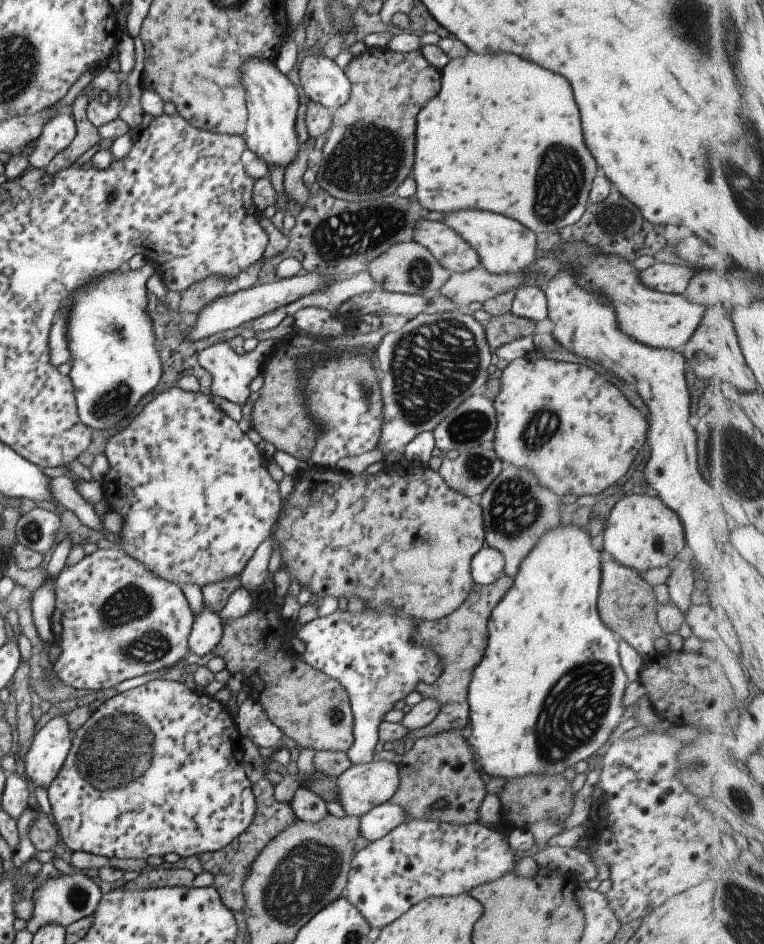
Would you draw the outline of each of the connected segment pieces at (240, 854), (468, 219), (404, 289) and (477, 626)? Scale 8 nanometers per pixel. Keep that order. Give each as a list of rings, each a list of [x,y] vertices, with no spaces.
[[[259,779],[251,784],[251,792],[255,798],[255,814],[251,824],[237,836],[233,838],[229,844],[225,844],[213,852],[205,852],[196,856],[199,861],[201,871],[212,874],[213,882],[211,887],[217,892],[217,896],[221,898],[223,906],[230,911],[237,912],[243,910],[243,892],[241,892],[241,884],[247,876],[247,870],[251,866],[251,862],[255,860],[255,856],[261,852],[261,848],[265,848],[265,844],[269,840],[273,840],[283,828],[288,828],[289,824],[293,824],[298,818],[293,814],[293,810],[288,804],[277,802],[273,796],[273,785],[265,779]]]
[[[455,210],[441,214],[441,222],[451,228],[457,236],[460,236],[479,256],[479,267],[487,270],[489,274],[513,274],[513,272],[527,271],[531,260],[535,259],[537,241],[535,234],[506,216],[487,212],[485,210]]]
[[[413,240],[391,246],[383,254],[374,258],[367,269],[371,278],[387,292],[419,295],[426,298],[433,298],[452,273],[439,266],[429,250]]]
[[[505,575],[499,576],[495,582],[488,585],[480,585],[474,583],[471,586],[465,600],[453,612],[432,621],[415,621],[415,634],[411,634],[413,642],[431,648],[443,662],[443,670],[437,676],[437,680],[427,684],[427,682],[419,682],[415,686],[417,692],[423,700],[437,700],[439,702],[439,712],[437,716],[419,729],[407,732],[402,742],[407,739],[415,741],[425,736],[435,736],[441,732],[449,732],[449,730],[463,730],[469,720],[469,712],[467,706],[467,686],[471,682],[471,674],[475,670],[475,666],[479,664],[483,656],[486,646],[485,620],[489,618],[493,606],[503,598],[503,594],[509,590],[509,586],[513,584],[512,578]]]

